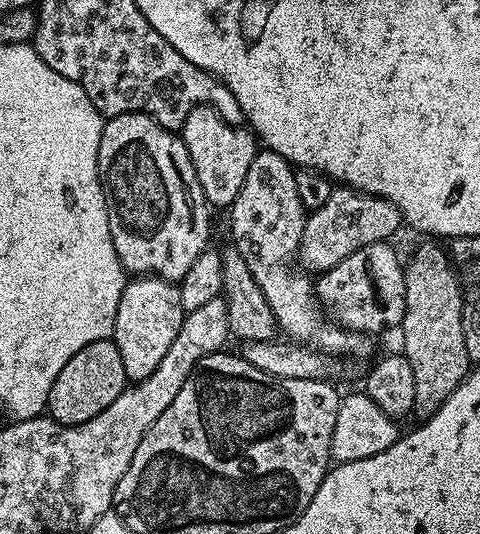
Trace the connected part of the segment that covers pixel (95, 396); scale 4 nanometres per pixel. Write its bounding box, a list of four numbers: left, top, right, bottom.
[47,339,127,424]

